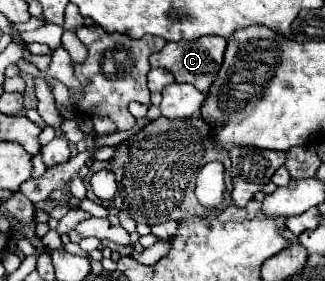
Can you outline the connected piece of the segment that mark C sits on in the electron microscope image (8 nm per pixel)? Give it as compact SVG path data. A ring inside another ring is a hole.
M199 37L193 41L177 41L177 43L167 43L161 51L153 53L149 61L151 61L151 67L163 67L171 71L177 83L191 83L201 93L207 93L209 85L213 83L221 67L225 47L227 47L227 41L223 37Z

